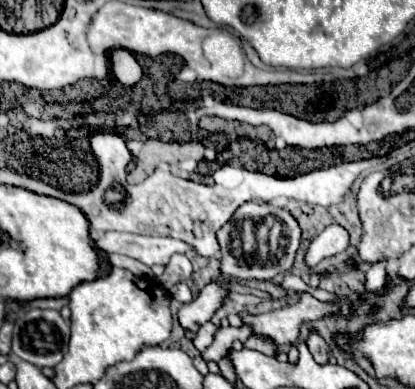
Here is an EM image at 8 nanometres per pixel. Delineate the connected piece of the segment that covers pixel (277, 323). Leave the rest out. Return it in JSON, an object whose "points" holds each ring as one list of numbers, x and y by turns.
{"points":[[300,293,300,297,294,297,294,301,290,301,290,305,284,305,282,309,274,309,264,315,244,311,240,313,240,319,248,327,252,327,252,333,272,337,280,345,294,345,300,333,298,329,304,321,316,321,334,311,336,305,318,301,310,293]]}

